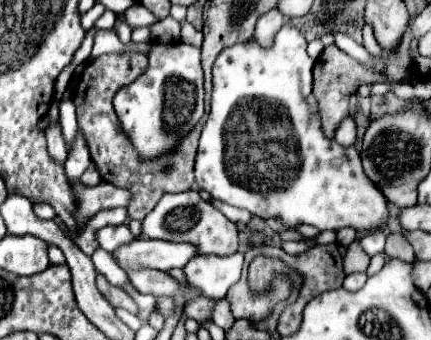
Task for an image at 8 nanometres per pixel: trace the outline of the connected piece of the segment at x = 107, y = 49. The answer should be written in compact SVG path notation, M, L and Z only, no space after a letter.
M113 29L109 31L97 31L95 33L95 43L93 43L93 51L91 51L91 59L103 55L103 53L125 53L125 51L133 51L133 53L149 53L153 47L153 43L121 43L117 33Z

